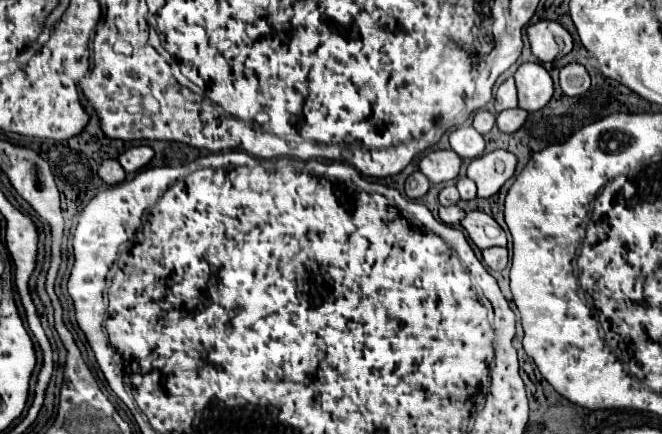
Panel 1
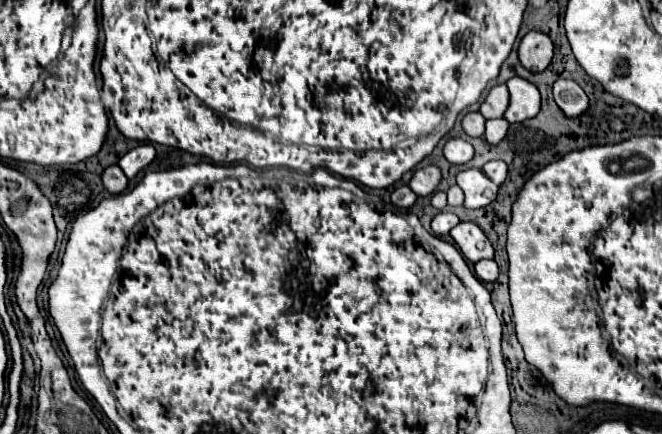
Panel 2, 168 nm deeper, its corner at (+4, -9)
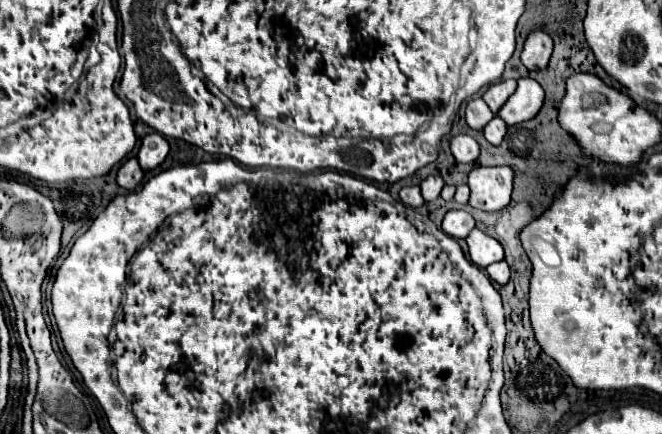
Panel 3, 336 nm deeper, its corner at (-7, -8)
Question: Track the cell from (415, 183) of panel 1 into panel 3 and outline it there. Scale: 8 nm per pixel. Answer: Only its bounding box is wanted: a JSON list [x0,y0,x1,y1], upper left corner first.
[399,186,425,208]

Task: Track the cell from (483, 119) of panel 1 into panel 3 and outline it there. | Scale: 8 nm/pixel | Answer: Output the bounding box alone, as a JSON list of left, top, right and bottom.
[465,98,495,130]

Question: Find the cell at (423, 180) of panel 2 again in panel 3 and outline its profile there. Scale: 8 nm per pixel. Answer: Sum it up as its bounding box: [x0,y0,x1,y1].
[421,176,445,202]

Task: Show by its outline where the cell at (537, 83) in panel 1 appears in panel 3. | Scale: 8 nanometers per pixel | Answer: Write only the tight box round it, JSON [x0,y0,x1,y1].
[499,78,545,124]

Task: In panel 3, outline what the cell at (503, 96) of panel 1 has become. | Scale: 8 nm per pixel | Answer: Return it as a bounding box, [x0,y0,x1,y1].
[483,80,517,114]

